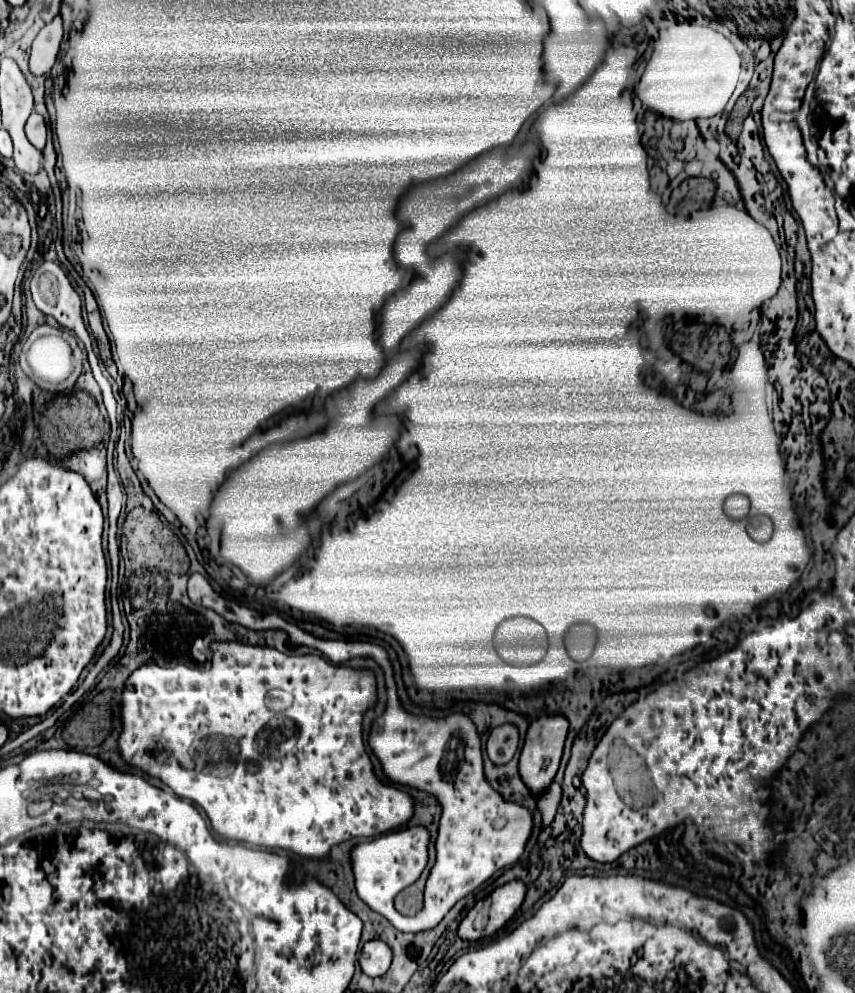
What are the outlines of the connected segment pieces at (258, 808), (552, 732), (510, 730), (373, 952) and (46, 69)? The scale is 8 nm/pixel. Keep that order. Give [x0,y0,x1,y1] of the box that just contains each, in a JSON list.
[[118,641,416,859],[520,713,568,795],[486,723,518,765],[360,939,392,977],[30,15,62,77]]

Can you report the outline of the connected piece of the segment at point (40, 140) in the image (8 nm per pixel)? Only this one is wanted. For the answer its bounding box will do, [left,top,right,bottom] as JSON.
[26,113,46,149]

